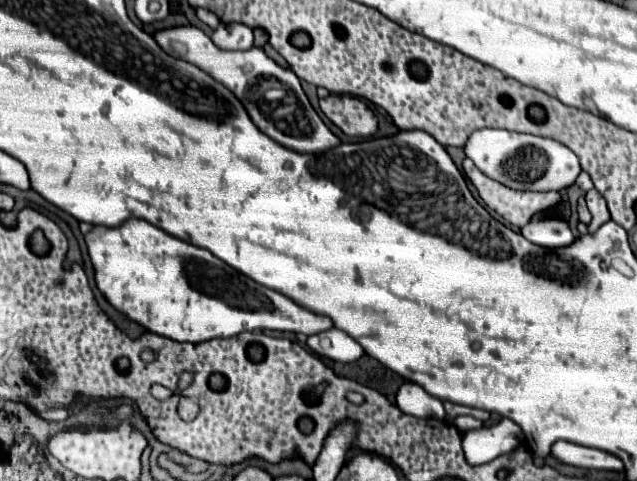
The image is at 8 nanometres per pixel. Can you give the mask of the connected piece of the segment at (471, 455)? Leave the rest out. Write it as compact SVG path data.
M501 419L493 427L481 427L463 433L463 451L467 461L471 463L493 461L499 455L513 453L519 445L527 445L525 435L521 431L519 435L515 435L517 429L519 427L509 419Z

